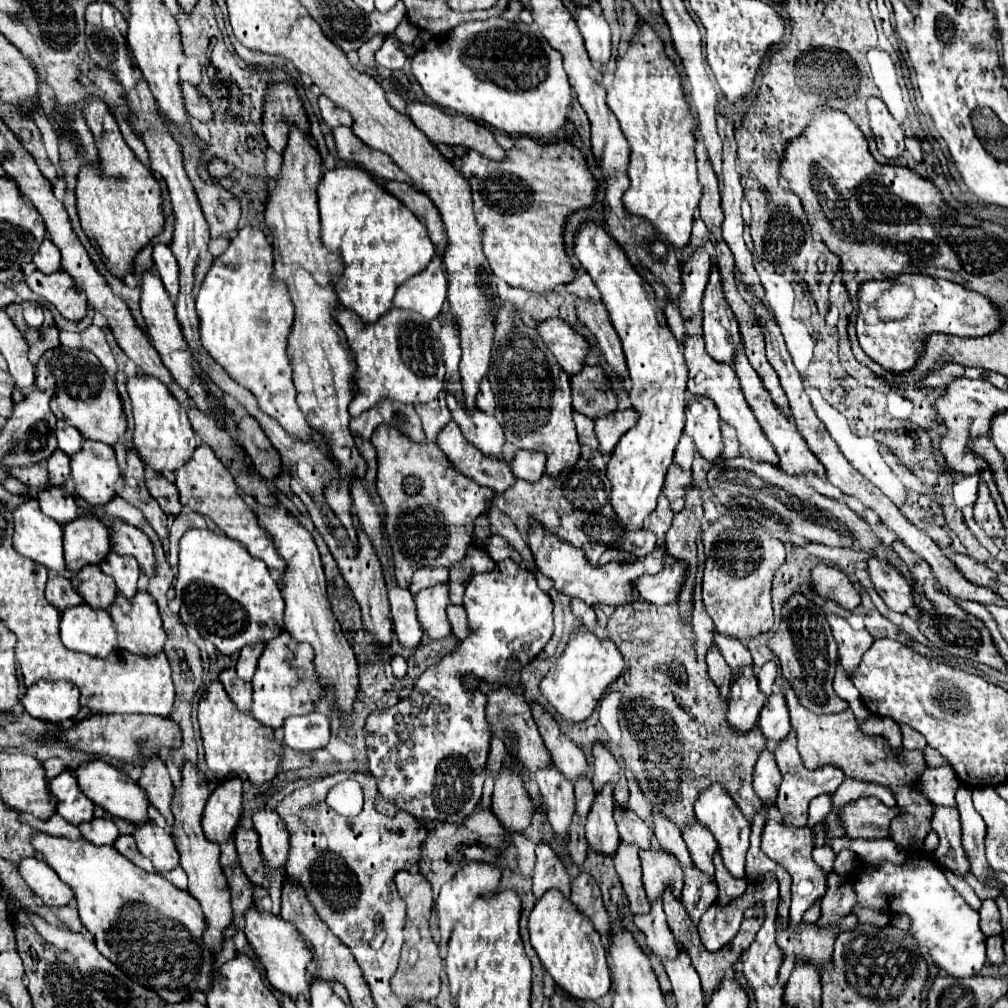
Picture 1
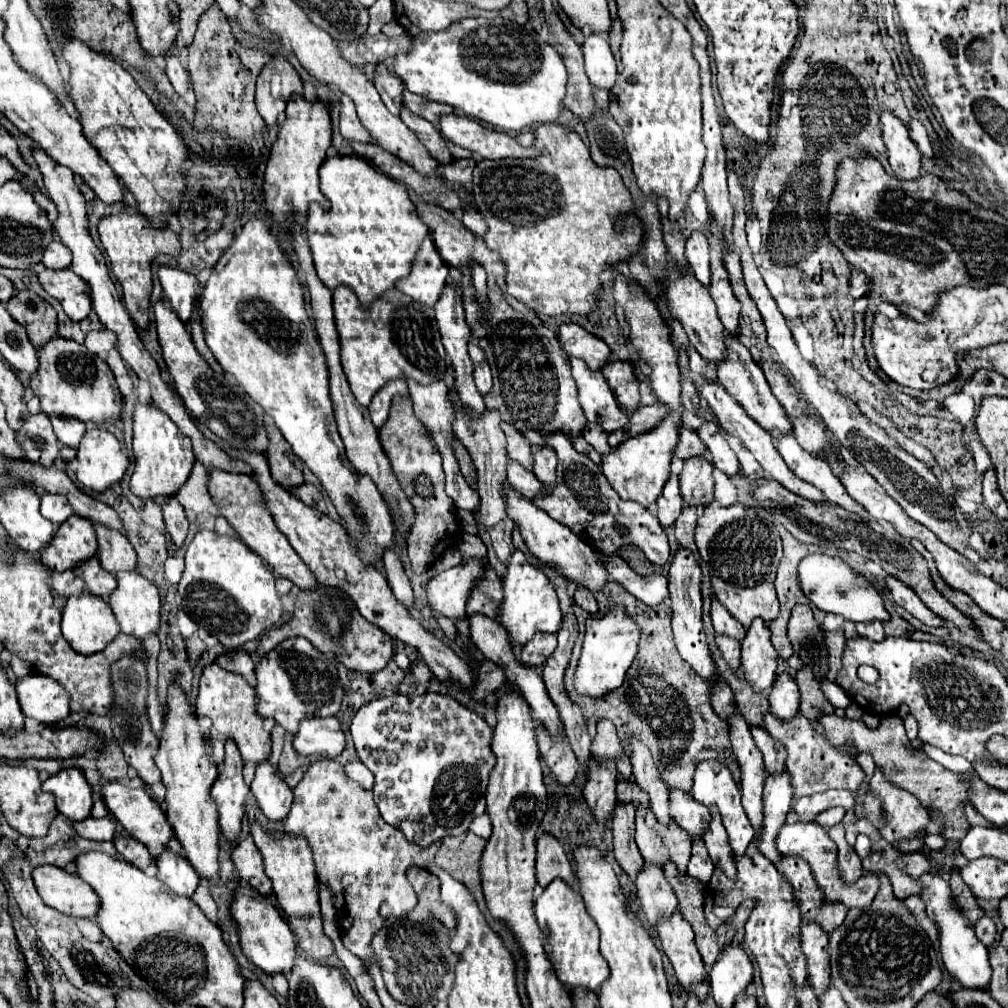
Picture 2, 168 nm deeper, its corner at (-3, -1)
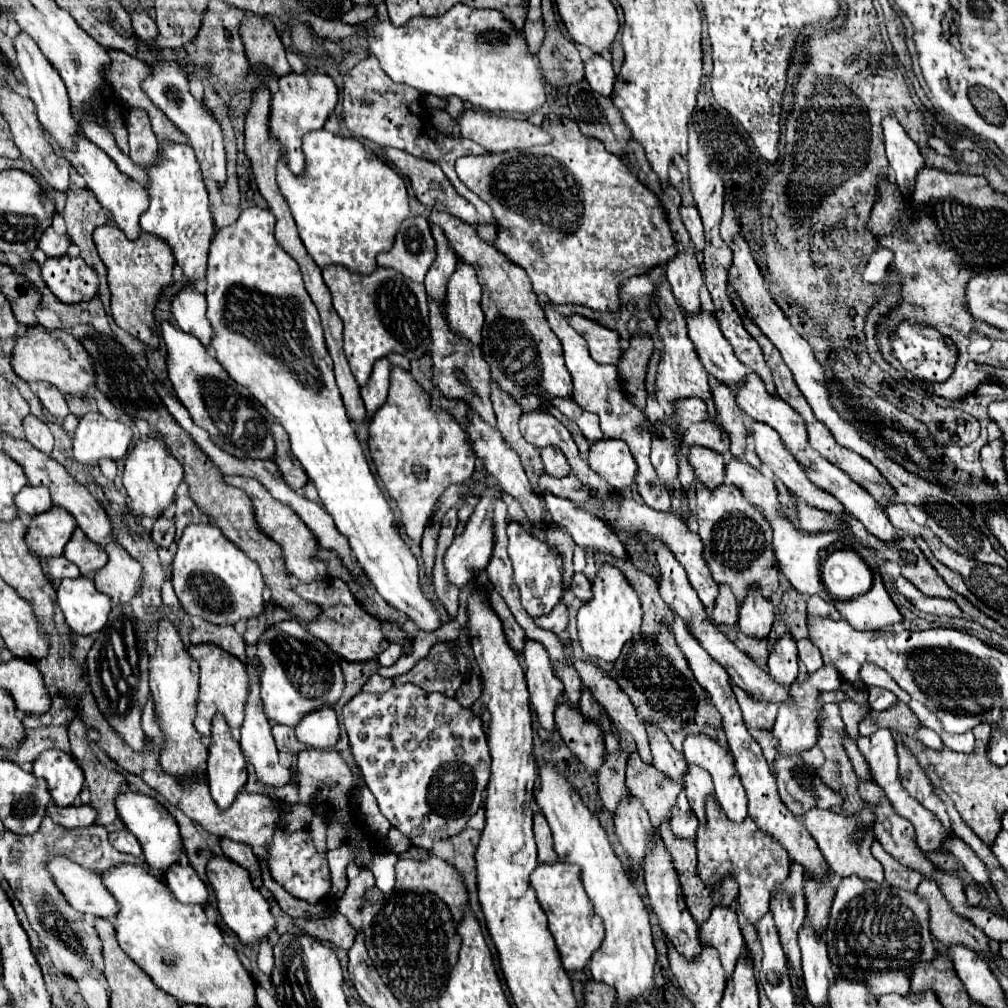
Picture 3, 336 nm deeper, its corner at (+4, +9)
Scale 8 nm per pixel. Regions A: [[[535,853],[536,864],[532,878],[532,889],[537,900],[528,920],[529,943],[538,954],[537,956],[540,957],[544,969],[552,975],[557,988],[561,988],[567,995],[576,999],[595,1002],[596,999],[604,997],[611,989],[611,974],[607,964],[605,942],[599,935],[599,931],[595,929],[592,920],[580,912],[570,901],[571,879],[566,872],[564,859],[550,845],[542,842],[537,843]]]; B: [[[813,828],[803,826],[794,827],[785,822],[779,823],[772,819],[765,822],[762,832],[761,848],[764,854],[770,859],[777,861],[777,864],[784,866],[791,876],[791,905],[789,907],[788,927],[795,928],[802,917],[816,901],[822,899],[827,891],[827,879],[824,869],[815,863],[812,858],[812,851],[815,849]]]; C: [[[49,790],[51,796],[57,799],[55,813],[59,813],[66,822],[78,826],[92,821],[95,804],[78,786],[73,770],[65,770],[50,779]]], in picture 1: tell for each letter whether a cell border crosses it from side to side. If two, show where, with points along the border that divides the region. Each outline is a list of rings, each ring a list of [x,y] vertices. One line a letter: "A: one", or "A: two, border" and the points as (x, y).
A: two, border (568, 898), (557, 888), (549, 888), (537, 899)
B: one
C: one

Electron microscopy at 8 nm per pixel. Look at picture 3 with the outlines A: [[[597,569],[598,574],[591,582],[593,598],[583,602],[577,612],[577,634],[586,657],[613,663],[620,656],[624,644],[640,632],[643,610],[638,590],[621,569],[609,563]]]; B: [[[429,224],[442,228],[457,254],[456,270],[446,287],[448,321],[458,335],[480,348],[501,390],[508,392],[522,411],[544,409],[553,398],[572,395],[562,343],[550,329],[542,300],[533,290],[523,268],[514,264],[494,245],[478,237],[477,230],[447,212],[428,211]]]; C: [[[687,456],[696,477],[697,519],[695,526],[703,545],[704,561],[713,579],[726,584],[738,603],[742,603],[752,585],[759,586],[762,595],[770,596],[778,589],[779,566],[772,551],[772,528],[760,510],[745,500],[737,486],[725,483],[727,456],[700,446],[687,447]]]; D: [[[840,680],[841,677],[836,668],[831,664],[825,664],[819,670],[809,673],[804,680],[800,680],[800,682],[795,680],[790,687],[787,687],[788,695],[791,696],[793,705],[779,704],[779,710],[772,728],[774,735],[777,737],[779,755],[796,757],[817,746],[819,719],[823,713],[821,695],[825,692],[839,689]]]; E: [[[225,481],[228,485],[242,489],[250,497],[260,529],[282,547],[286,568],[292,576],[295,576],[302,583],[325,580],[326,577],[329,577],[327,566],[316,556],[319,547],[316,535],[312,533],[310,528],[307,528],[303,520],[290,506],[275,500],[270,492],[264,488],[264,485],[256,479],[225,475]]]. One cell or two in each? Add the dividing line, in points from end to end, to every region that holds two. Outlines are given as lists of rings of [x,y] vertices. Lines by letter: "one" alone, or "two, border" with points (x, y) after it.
A: one
B: two, border (457, 257), (473, 269), (481, 288), (480, 306), (484, 318), (480, 344)
C: two, border (696, 480), (699, 479), (711, 489), (717, 485), (722, 485), (724, 482)
D: one
E: one

